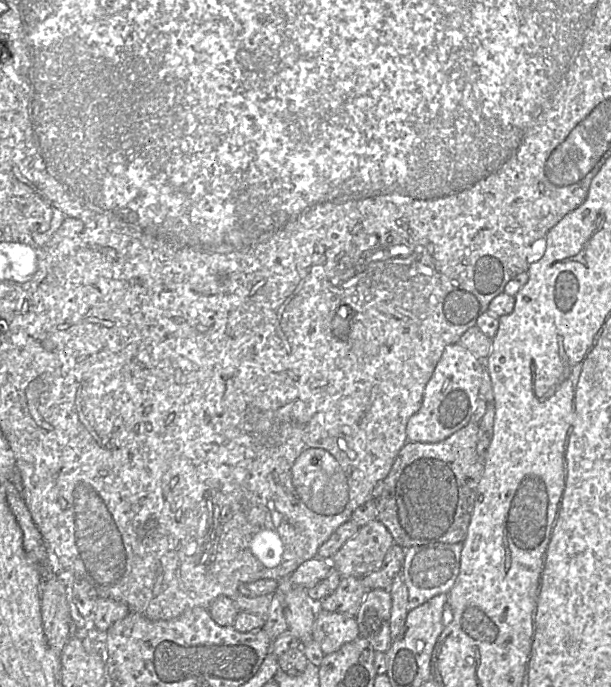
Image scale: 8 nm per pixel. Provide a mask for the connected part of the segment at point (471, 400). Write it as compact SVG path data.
M460 343L445 347L425 385L419 410L407 422L407 441L439 442L466 426L470 422L480 398L484 369L484 360L478 359Z

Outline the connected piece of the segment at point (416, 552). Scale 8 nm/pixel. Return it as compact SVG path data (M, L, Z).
M463 542L455 544L433 543L405 549L404 562L399 575L408 589L409 611L422 605L436 595L442 593L448 594L459 574L462 548Z

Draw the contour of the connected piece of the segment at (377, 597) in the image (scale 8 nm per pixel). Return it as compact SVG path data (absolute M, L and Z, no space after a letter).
M369 590L355 615L359 638L366 639L376 652L386 652L393 640L390 631L392 598L389 590Z

